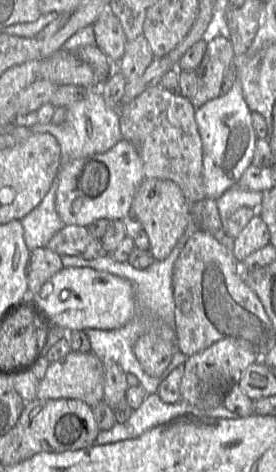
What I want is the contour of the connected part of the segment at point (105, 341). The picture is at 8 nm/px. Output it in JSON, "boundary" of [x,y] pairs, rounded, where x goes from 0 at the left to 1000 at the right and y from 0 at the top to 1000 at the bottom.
{"boundary":[[[489,650],[489,667],[482,676],[475,676],[464,684],[457,684],[449,691],[428,695],[428,697],[402,697],[402,699],[370,699],[370,697],[348,697],[348,695],[315,695],[304,697],[301,701],[315,708],[326,727],[330,727],[330,746],[351,754],[373,769],[377,767],[417,767],[424,769],[442,784],[453,790],[478,790],[486,792],[504,807],[504,814],[522,822],[533,835],[543,833],[565,833],[572,818],[583,809],[583,805],[601,799],[630,780],[638,780],[649,773],[659,773],[678,754],[670,754],[663,748],[645,744],[641,739],[627,746],[623,761],[616,771],[609,773],[605,782],[594,788],[594,794],[580,801],[558,801],[540,797],[511,778],[504,765],[496,763],[486,746],[482,746],[482,731],[489,722],[500,718],[504,712],[518,710],[529,701],[536,699],[536,682],[522,682],[511,678],[504,672],[493,669],[493,650]]]}

